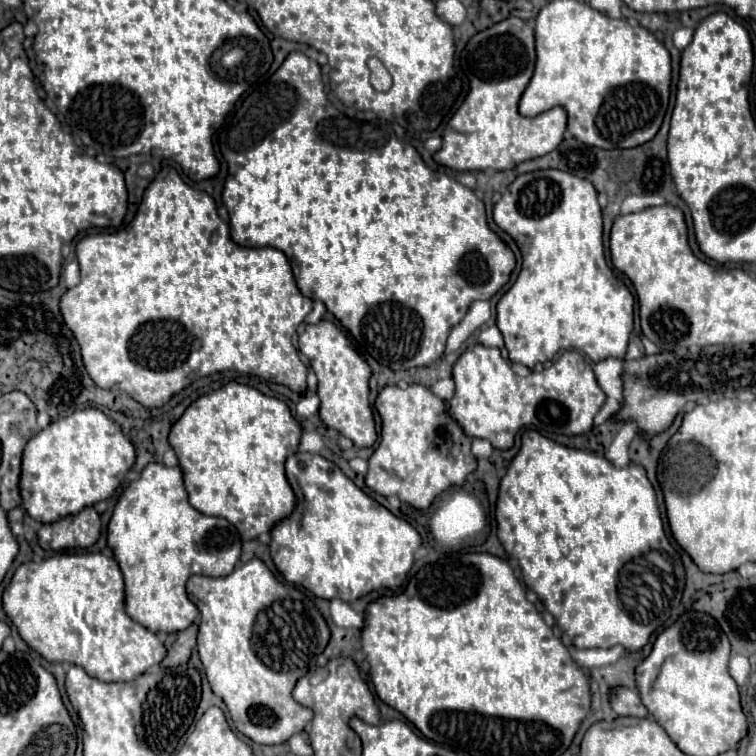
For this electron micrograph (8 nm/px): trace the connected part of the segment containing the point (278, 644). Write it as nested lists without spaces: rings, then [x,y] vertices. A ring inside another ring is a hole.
[[[252,559],[242,567],[236,567],[226,577],[192,575],[186,583],[186,591],[200,599],[204,609],[210,613],[204,615],[202,611],[198,657],[212,691],[226,703],[236,729],[260,745],[278,745],[288,741],[292,735],[302,733],[314,713],[292,699],[292,687],[302,675],[306,675],[310,661],[324,651],[322,647],[326,647],[330,639],[326,621],[314,603],[302,591],[278,581],[260,559]]]

